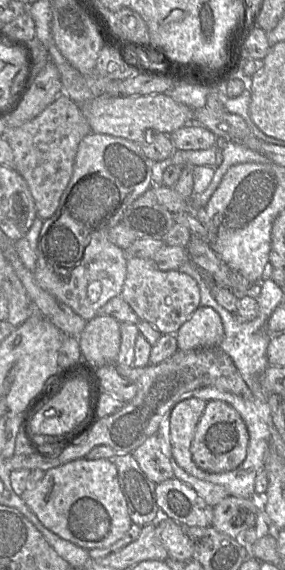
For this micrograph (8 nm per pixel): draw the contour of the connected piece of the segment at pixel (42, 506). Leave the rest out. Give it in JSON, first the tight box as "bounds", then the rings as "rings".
{"bounds":[20,457,132,550],"rings":[[[84,457],[49,469],[35,488],[26,489],[20,497],[47,529],[87,550],[111,546],[132,525],[127,502],[119,486],[117,468],[110,459],[88,460]]]}

